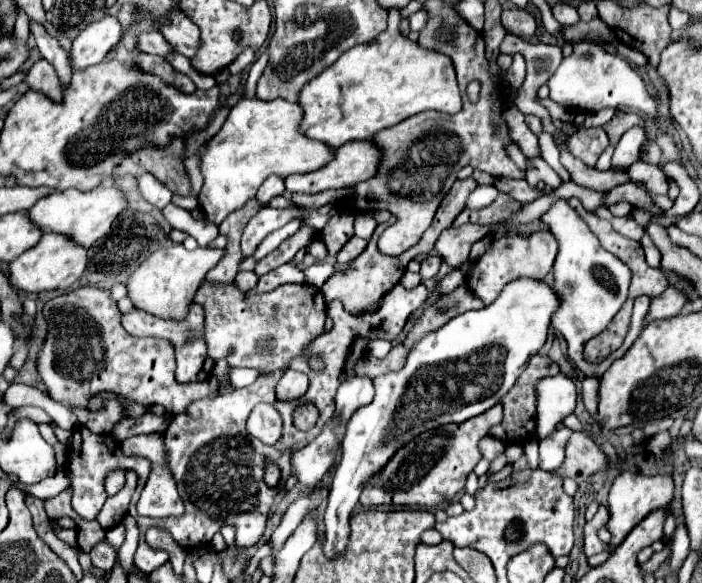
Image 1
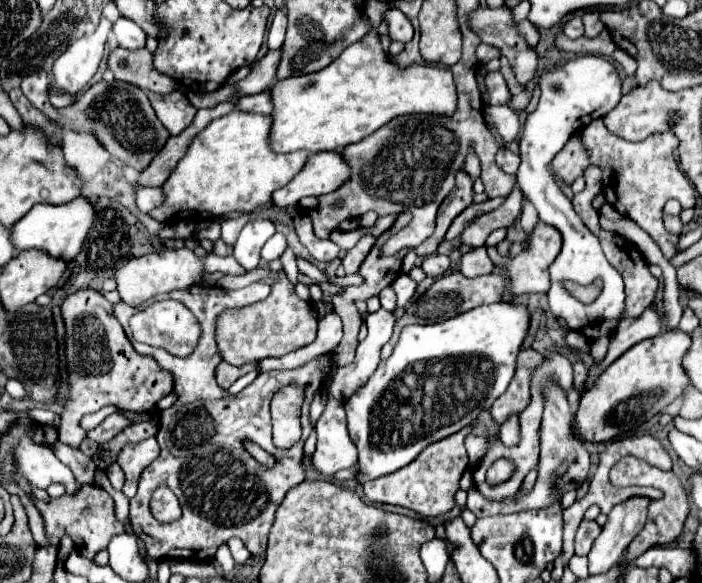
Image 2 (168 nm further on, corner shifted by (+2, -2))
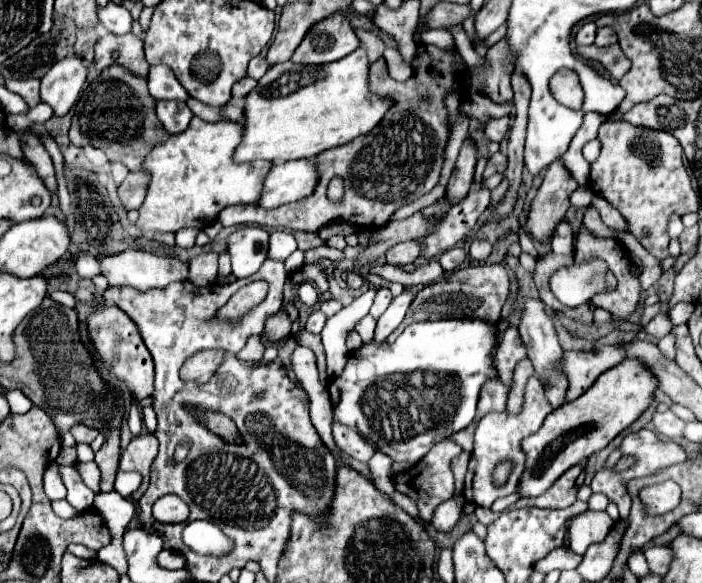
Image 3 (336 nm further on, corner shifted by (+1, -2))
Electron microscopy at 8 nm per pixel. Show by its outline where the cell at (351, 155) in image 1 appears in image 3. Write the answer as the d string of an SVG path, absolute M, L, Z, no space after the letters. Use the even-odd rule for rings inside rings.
M291 160L271 168L263 182L263 196L259 206L279 208L283 204L303 200L315 192L319 184L319 172L313 160Z

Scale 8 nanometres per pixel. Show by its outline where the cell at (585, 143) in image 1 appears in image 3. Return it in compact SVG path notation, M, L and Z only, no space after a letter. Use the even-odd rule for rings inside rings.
M555 160L543 178L543 184L527 214L527 228L537 240L549 240L553 228L569 208L569 196L577 190L575 178L561 160Z

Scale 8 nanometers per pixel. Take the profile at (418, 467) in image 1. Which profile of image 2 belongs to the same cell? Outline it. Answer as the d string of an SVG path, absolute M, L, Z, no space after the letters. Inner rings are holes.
M462 428L446 440L430 444L414 462L410 462L406 468L400 468L398 472L380 476L378 480L366 480L364 494L370 502L398 504L414 510L424 518L434 518L450 512L454 508L454 494L460 488L458 482L468 466L468 454L464 448L464 438L468 436L468 432L470 428Z

